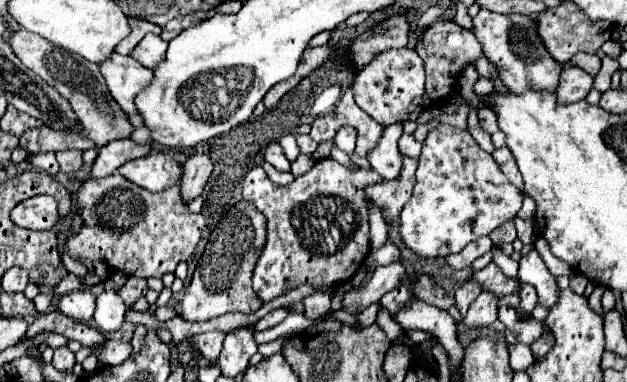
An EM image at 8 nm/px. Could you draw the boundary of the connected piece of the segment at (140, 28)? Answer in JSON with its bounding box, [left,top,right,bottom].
[114,18,160,54]

